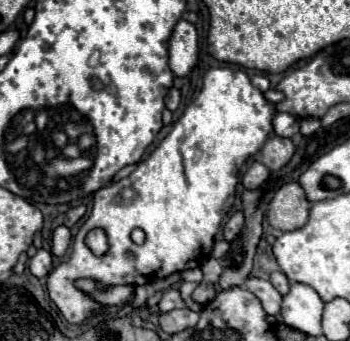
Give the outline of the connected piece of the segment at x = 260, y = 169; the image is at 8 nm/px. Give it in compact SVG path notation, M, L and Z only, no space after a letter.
M253 162L253 166L243 176L243 186L247 190L257 190L265 184L267 178L269 178L269 170L261 162Z

